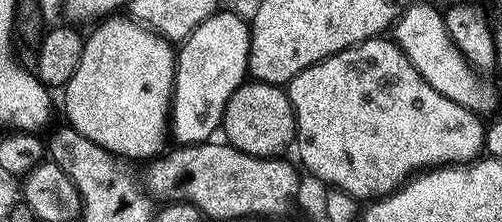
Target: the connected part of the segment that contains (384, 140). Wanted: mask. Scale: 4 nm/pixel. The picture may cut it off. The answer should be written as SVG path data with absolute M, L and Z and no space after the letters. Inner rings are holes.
M385 36L358 42L308 66L287 83L287 93L297 121L295 151L301 157L300 165L326 182L326 187L342 190L358 200L383 198L418 172L468 164L482 153L485 145L486 123L473 111L455 104L455 100L435 92L400 46Z

